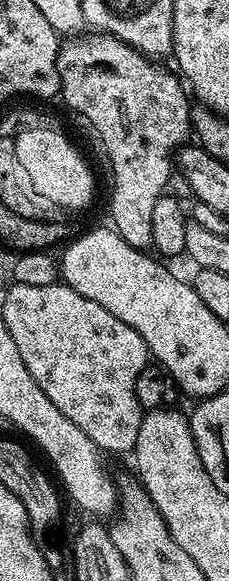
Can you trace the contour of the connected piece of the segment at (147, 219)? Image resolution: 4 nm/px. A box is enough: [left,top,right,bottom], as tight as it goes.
[58,32,192,248]

